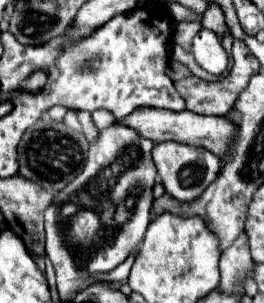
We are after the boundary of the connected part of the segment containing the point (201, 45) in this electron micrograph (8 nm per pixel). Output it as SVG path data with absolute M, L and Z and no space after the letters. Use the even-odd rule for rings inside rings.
M204 27L194 36L190 54L194 56L196 64L210 74L222 74L228 66L228 54L222 48L218 36Z

